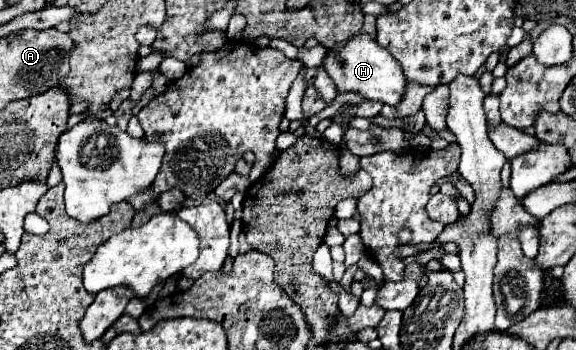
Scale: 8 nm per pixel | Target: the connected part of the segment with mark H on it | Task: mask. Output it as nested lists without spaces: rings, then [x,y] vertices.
[[[356,34],[354,38],[350,38],[342,46],[340,54],[330,54],[324,60],[324,68],[328,76],[334,80],[334,84],[338,86],[338,92],[350,92],[350,90],[360,92],[364,98],[378,100],[388,106],[400,104],[408,84],[398,60],[394,60],[392,54],[386,48],[378,46],[378,42],[368,34]]]

